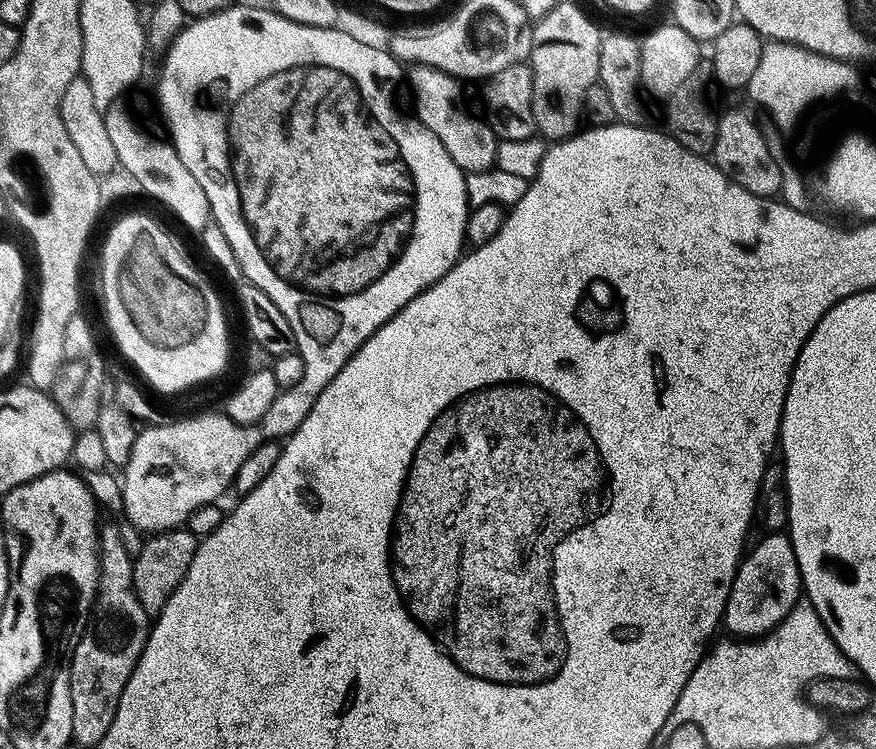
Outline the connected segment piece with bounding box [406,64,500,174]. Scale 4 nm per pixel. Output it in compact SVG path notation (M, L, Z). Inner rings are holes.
M417 64L407 73L406 80L412 83L412 100L416 103L415 119L450 154L450 158L458 165L461 172L484 172L496 163L500 140L496 131L488 125L487 119L479 111L476 112L468 105L468 92L465 81L446 74L437 68L427 68L425 64ZM413 71L413 72L412 72Z

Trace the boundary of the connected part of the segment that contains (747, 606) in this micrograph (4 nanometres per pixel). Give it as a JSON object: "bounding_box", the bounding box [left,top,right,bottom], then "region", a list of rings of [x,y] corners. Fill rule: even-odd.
{"bounding_box":[723,534,802,638],"region":[[[764,534],[758,546],[750,550],[741,559],[740,566],[736,570],[736,577],[730,586],[728,601],[724,607],[723,627],[729,628],[731,635],[736,638],[759,638],[772,632],[790,614],[790,610],[801,599],[802,585],[800,583],[800,571],[798,570],[798,558],[794,554],[794,546],[787,535]]]}

